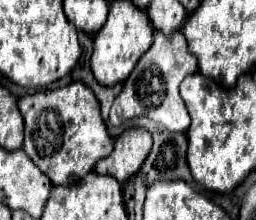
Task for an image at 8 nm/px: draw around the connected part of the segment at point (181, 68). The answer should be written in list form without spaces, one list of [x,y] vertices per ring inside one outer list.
[[[155,32],[155,40],[153,40],[151,48],[141,56],[137,66],[125,80],[121,94],[115,98],[115,102],[111,106],[109,122],[113,126],[119,126],[125,120],[147,114],[147,118],[155,120],[157,124],[165,126],[171,132],[187,132],[191,118],[189,118],[185,102],[179,94],[179,84],[183,82],[185,76],[189,76],[193,72],[197,72],[197,58],[193,54],[189,56],[185,36],[181,32],[175,32],[173,38],[169,40],[161,32]]]

